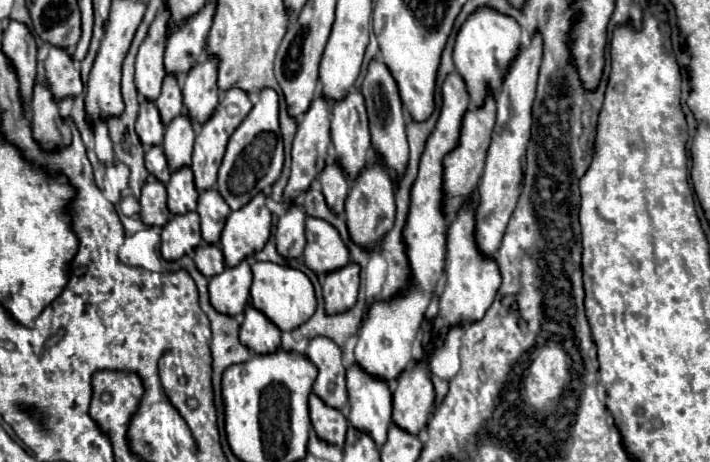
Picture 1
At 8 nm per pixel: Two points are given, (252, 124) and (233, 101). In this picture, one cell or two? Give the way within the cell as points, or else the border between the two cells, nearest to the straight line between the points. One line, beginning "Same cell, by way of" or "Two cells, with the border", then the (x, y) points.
Two cells, with the border (216, 188), (219, 167), (221, 166), (227, 143), (235, 129), (239, 127), (243, 119), (251, 111), (252, 105)

